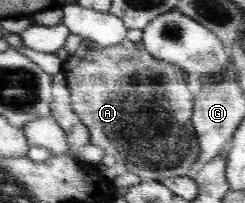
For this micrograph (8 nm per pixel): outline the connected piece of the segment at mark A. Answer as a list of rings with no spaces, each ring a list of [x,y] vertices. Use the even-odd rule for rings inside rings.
[[[126,38],[122,43],[118,43],[118,45],[104,47],[90,39],[83,39],[81,45],[77,48],[74,54],[67,57],[62,63],[61,71],[62,74],[66,76],[66,83],[68,84],[71,96],[72,109],[78,114],[78,119],[82,121],[82,124],[86,126],[86,129],[90,130],[90,143],[92,145],[101,147],[106,154],[111,155],[119,164],[124,165],[124,163],[128,161],[128,165],[136,167],[136,175],[140,177],[141,181],[148,181],[151,179],[160,181],[160,179],[170,177],[193,175],[195,170],[193,166],[198,159],[198,153],[200,153],[198,136],[196,136],[196,130],[194,130],[194,126],[192,126],[195,95],[193,95],[188,89],[186,72],[182,71],[178,65],[170,65],[170,62],[154,58],[152,54],[146,51],[142,41],[140,41],[140,43],[132,43],[132,41],[129,41]]]

